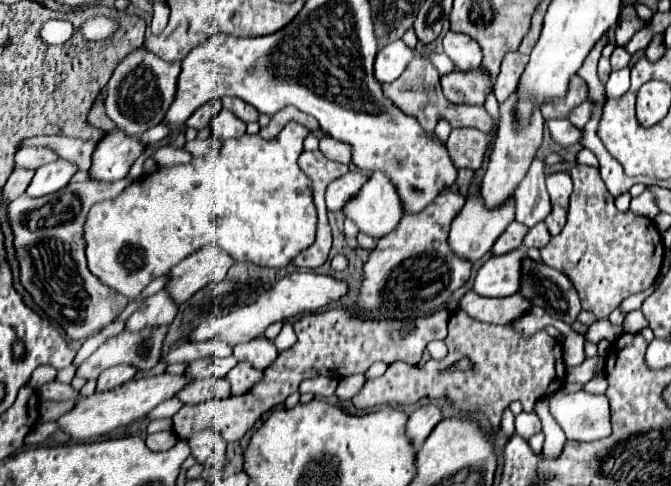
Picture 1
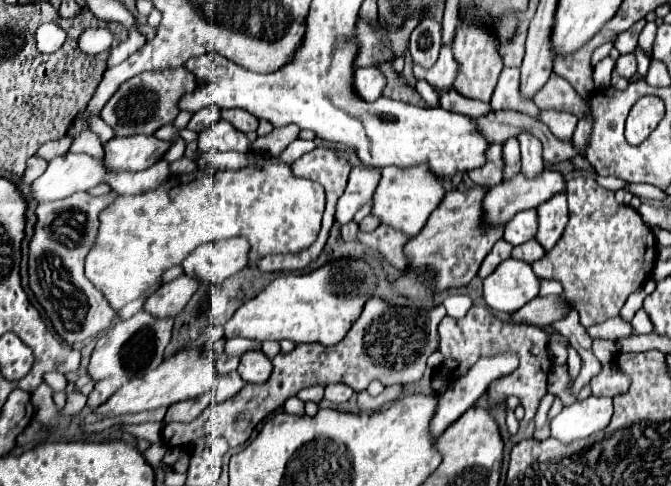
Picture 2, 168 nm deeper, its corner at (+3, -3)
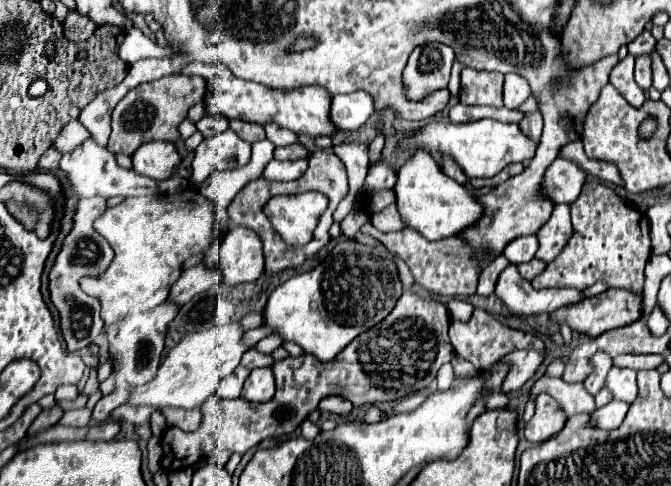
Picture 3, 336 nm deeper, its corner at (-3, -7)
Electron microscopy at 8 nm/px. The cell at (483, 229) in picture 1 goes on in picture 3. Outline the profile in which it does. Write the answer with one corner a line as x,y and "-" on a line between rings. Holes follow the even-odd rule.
558,157
546,171
544,191
554,203
572,203
580,195
584,181
584,169
580,169
574,161

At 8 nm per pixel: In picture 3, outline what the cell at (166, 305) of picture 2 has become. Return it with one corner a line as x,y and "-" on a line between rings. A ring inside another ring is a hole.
198,263
198,265
194,265
194,267
182,271
180,279
178,279
178,281
172,285
172,289
170,289
168,301
172,301
172,303
176,303
176,305
182,307
182,305
188,303
192,297
196,297
198,293
210,289
212,285
218,285
220,281
222,281
220,269
214,271
214,269
206,267
204,263

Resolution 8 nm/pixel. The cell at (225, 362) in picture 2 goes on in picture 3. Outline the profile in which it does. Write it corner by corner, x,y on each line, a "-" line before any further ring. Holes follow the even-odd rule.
256,349
246,351
244,357
242,357
242,365
248,367
248,369
254,369
254,367
270,367
272,363
274,363
272,355
264,355
264,353
256,351

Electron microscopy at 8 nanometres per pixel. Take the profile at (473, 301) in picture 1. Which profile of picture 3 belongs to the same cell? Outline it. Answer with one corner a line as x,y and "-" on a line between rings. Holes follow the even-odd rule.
608,289
602,295
584,299
584,303
576,303
576,307
564,307
564,311
552,313
552,321
558,325
568,323
578,333
598,337
604,331
618,329
618,327
624,327
624,325
630,325
630,323
642,319
642,299
644,299
642,293
634,293
634,291
626,291
626,289

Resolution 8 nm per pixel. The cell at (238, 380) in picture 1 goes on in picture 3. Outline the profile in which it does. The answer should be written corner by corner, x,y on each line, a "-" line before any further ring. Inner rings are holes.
240,365
232,375
228,375
226,379
222,379
220,389
218,389
218,395
222,399
236,399
236,397
240,397
242,385
244,385
248,373
250,373
250,369
246,369
246,367

